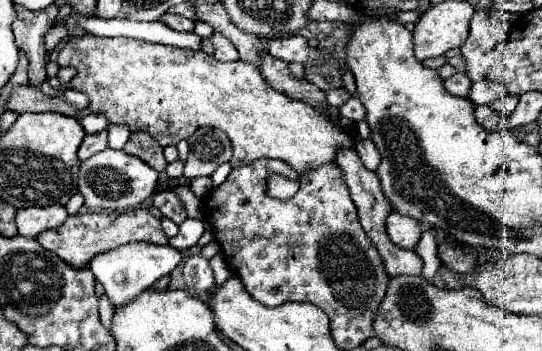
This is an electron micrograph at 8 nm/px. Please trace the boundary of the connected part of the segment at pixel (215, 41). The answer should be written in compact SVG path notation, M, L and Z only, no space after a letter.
M214 31L212 37L210 37L210 41L212 41L212 45L214 45L214 57L216 57L218 61L236 61L236 59L238 59L236 47L234 47L232 41L226 39L222 33Z

